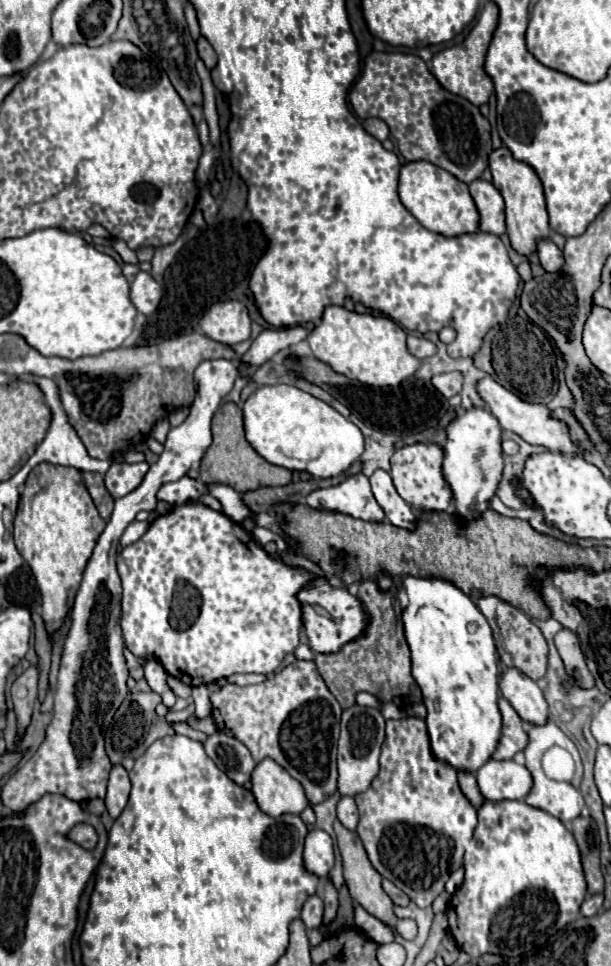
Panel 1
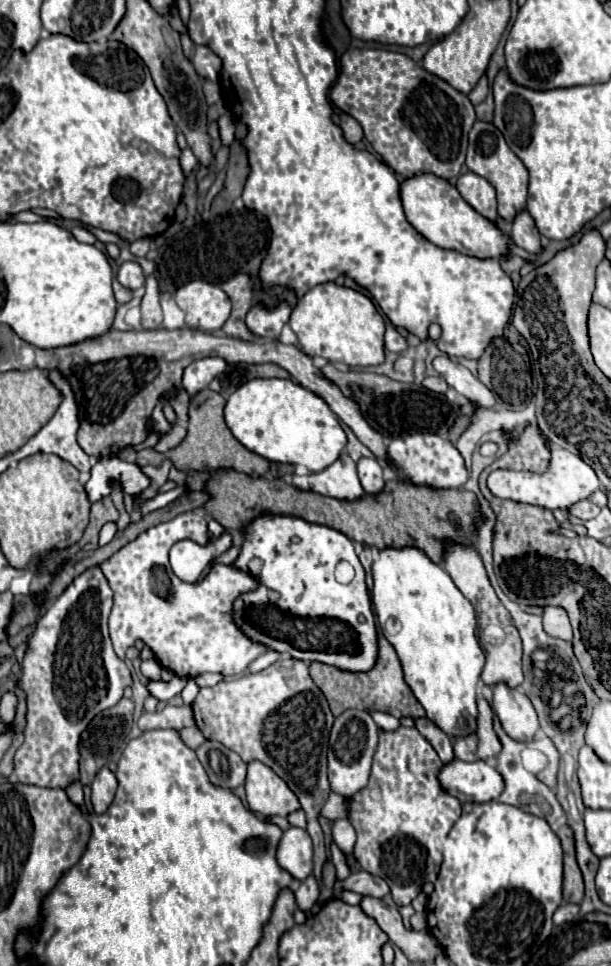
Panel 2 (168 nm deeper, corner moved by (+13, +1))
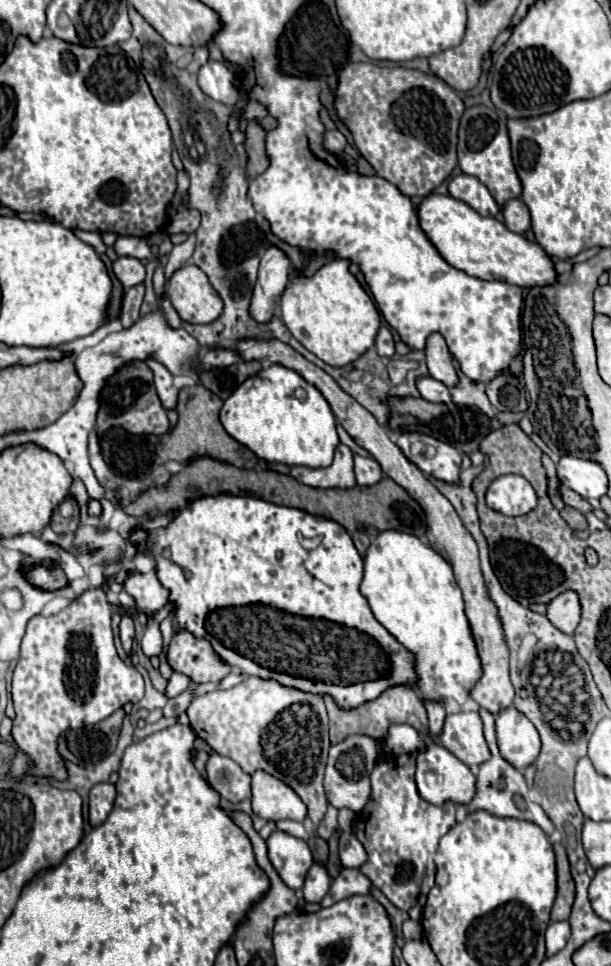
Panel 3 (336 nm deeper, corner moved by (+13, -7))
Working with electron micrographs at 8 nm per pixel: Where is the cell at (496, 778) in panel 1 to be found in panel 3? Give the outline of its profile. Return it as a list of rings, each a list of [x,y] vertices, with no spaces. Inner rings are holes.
[[[425,740],[425,750],[417,754],[415,758],[415,782],[417,782],[417,790],[419,796],[435,806],[441,806],[443,802],[451,800],[455,804],[467,804],[473,794],[475,794],[475,776],[473,772],[457,758],[453,756],[443,744],[435,742],[435,740]]]

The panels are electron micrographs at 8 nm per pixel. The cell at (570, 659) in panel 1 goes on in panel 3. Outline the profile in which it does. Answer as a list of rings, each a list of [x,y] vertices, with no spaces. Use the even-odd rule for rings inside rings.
[[[567,590],[561,592],[555,600],[551,600],[551,604],[547,606],[547,618],[565,634],[573,634],[579,618],[581,618],[581,604],[579,604],[579,596],[575,596],[575,592]]]

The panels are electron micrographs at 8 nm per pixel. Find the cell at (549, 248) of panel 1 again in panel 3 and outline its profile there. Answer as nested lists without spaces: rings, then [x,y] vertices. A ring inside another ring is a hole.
[[[511,198],[503,204],[501,208],[503,212],[503,218],[505,218],[505,226],[511,230],[511,232],[517,232],[517,234],[525,234],[525,230],[529,230],[531,226],[531,218],[529,218],[529,212],[527,212],[527,206],[517,200],[517,198]]]

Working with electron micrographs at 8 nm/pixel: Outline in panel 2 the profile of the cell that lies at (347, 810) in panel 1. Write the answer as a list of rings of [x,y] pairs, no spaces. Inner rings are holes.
[[[341,818],[341,820],[333,822],[333,838],[335,838],[337,846],[345,854],[353,852],[353,846],[355,846],[355,828],[351,826],[351,822],[347,818]]]

